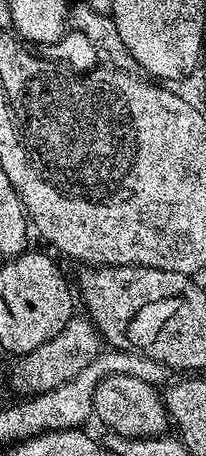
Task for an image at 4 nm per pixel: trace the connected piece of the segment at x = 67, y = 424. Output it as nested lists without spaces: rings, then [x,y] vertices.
[[[110,348],[108,351],[98,353],[95,359],[91,359],[91,363],[87,363],[87,367],[83,367],[83,371],[79,371],[79,375],[75,375],[75,379],[71,379],[51,391],[26,396],[24,401],[33,405],[33,409],[29,409],[31,423],[33,423],[33,419],[35,419],[35,423],[39,419],[39,427],[45,427],[45,433],[59,431],[60,429],[75,429],[84,426],[84,421],[88,417],[94,416],[93,396],[95,395],[95,387],[105,377],[131,375],[135,379],[143,379],[149,381],[152,385],[160,386],[166,380],[166,378],[164,379],[165,373],[167,373],[166,366],[150,355]]]

